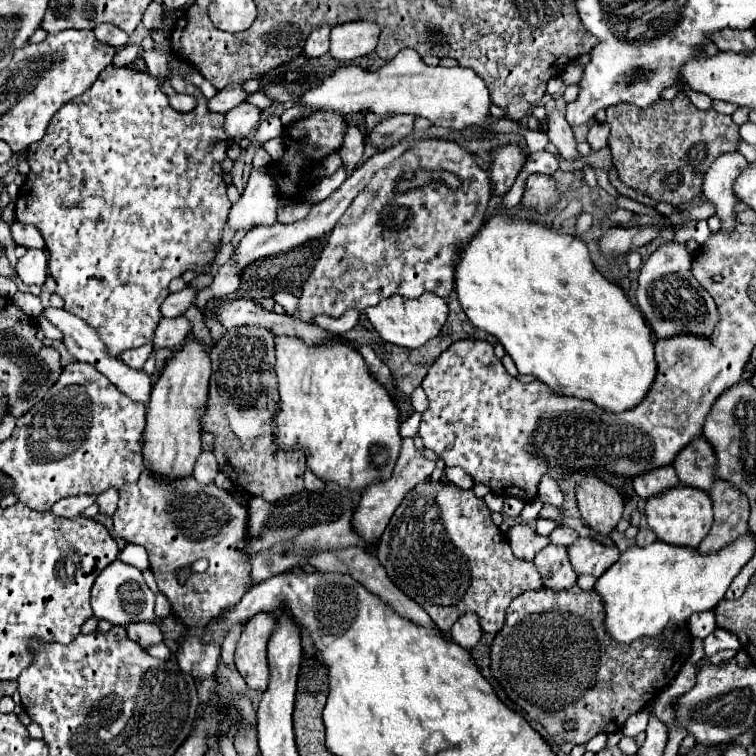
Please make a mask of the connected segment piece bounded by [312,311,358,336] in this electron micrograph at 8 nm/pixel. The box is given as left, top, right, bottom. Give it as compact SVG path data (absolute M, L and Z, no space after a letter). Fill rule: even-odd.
M346 311L346 313L344 313L342 317L338 317L338 319L328 317L328 315L316 315L312 321L320 328L340 336L356 325L356 321L358 321L358 311Z

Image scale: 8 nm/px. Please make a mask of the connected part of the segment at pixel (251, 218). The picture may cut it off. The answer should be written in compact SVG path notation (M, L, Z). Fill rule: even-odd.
M268 167L254 169L244 193L236 203L232 203L228 215L228 227L238 231L250 231L254 227L272 227L276 219L276 183L268 175Z

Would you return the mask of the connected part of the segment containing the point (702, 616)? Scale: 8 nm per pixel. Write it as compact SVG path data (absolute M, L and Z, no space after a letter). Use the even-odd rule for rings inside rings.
M704 611L704 613L696 613L690 621L688 621L688 629L692 633L692 637L708 637L710 631L716 629L716 621L714 621L714 613L712 611Z

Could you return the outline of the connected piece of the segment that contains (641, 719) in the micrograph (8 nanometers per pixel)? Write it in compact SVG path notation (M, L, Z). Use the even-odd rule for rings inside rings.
M638 711L634 715L630 715L622 727L622 735L624 737L636 737L638 733L646 731L648 725L648 713L646 711Z

